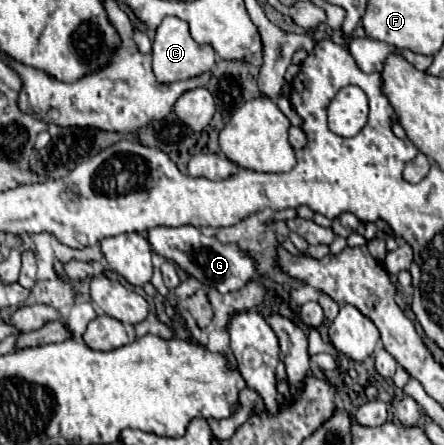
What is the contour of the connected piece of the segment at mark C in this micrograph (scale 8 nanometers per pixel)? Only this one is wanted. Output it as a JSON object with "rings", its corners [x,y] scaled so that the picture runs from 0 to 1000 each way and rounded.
{"rings":[[[378,36],[365,45],[365,54],[351,67],[351,85],[342,94],[342,157],[365,189],[401,184],[401,180],[423,180],[437,171],[450,171],[486,144],[486,117],[468,99],[446,99],[428,72],[414,45]]]}

